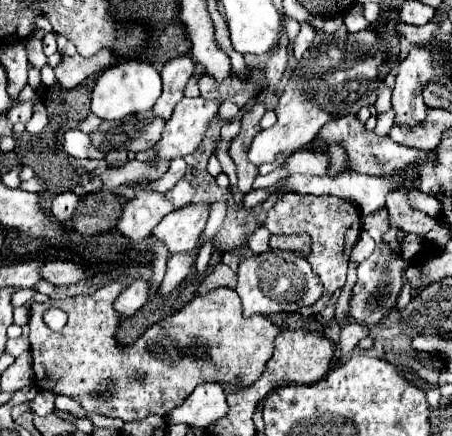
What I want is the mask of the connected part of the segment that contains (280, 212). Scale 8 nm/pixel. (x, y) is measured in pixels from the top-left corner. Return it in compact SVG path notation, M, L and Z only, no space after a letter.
M287 193L283 195L267 213L267 219L263 225L271 233L309 233L313 237L313 249L307 261L311 263L313 271L321 277L323 281L323 297L313 305L313 307L303 307L301 315L315 315L321 313L323 307L329 303L333 291L341 289L345 285L345 275L347 275L347 263L353 245L359 239L361 233L361 213L355 203L349 203L347 199L339 199L333 195L299 195L299 193Z

